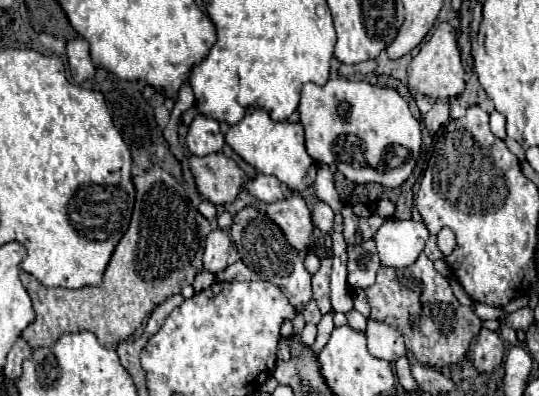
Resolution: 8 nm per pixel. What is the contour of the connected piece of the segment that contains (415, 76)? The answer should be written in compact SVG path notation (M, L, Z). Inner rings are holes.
M440 23L432 37L420 47L418 55L412 59L408 67L408 87L416 93L434 97L434 99L450 99L464 91L464 67L460 63L456 29L450 23Z

